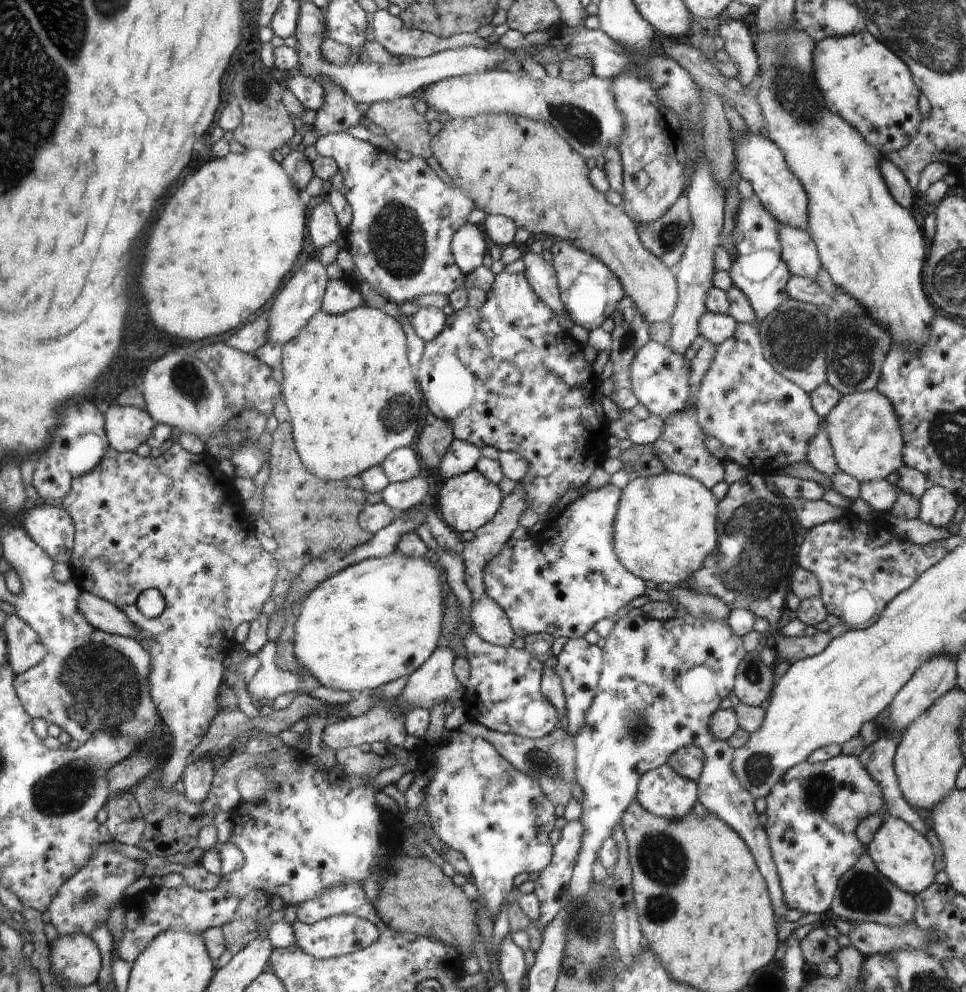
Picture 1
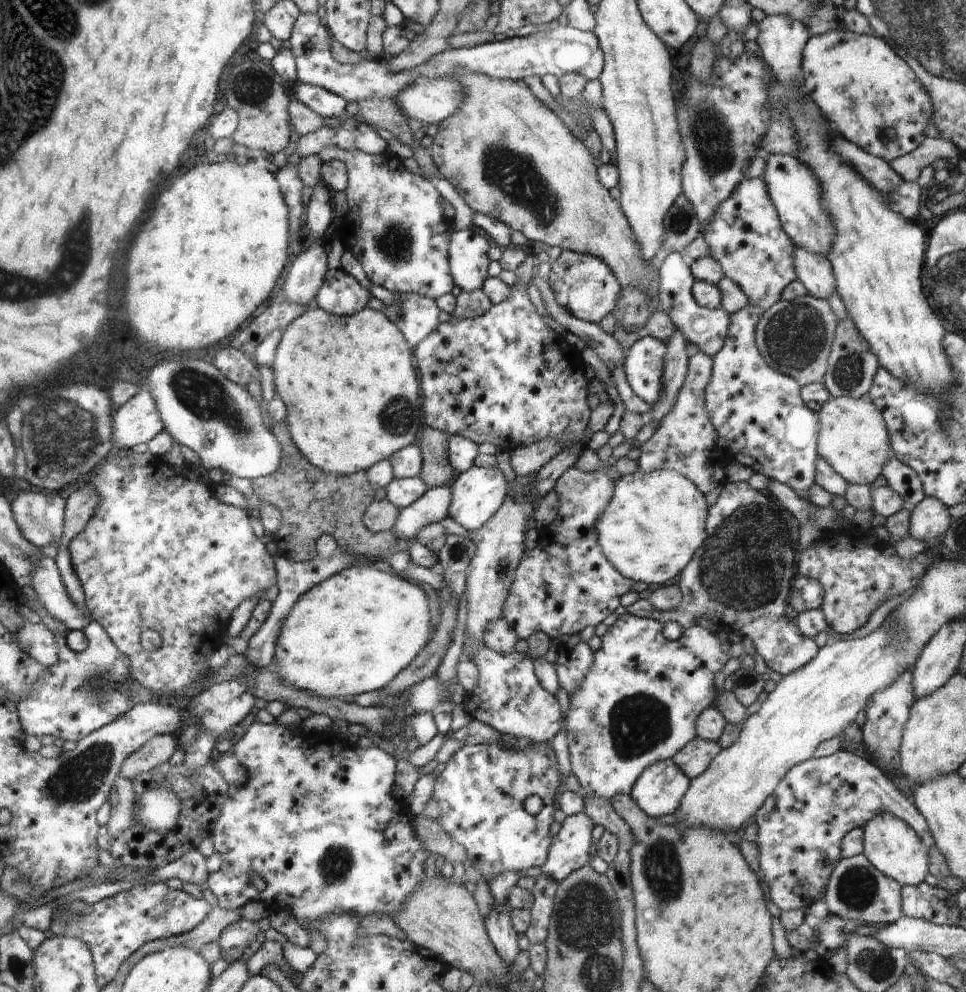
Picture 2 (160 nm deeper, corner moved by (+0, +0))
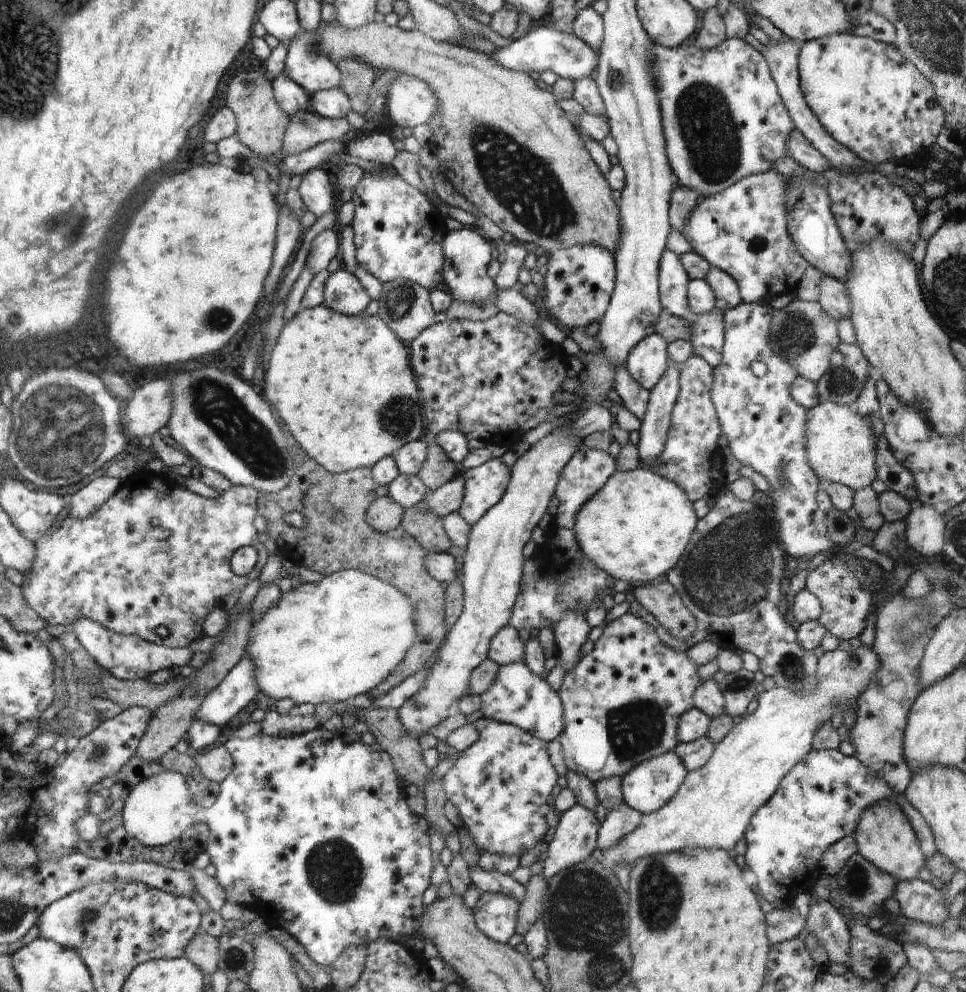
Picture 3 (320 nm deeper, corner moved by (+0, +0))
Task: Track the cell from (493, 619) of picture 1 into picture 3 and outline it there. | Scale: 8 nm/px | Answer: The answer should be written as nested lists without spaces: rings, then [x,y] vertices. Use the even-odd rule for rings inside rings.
[[[510,626],[498,631],[492,640],[488,658],[499,666],[524,662],[525,644],[522,643],[518,631]]]

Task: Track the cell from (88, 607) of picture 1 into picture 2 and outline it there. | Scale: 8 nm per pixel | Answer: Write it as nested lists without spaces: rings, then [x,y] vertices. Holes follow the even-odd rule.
[[[43,551],[34,563],[32,586],[51,615],[63,622],[69,631],[83,630],[91,622],[89,609],[78,607],[70,598],[65,583],[60,579],[55,559],[47,556]]]

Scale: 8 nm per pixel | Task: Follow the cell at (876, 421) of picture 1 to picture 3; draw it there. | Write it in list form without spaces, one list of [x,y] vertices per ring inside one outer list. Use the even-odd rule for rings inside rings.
[[[826,401],[808,409],[805,452],[808,454],[809,467],[820,482],[840,483],[855,492],[871,486],[876,478],[876,438],[864,418],[860,418],[859,413],[851,412],[848,405]]]

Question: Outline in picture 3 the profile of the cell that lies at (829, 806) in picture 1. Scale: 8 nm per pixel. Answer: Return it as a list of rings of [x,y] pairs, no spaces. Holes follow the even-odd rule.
[[[839,749],[809,752],[802,764],[786,776],[778,796],[765,804],[754,816],[750,832],[746,832],[745,861],[756,874],[759,894],[770,904],[782,900],[792,902],[798,894],[813,894],[817,879],[824,872],[821,858],[824,851],[857,830],[861,815],[873,805],[894,800],[912,822],[922,852],[929,859],[936,851],[933,831],[925,818],[911,805],[904,794],[894,794],[890,785],[873,769],[863,765],[856,756],[847,757]]]

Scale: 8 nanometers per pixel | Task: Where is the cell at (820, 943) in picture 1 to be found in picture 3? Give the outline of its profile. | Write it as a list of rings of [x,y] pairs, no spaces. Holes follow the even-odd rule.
[[[790,908],[773,909],[766,913],[766,920],[770,922],[770,942],[778,944],[786,939],[798,937],[802,928],[805,927],[806,921]]]

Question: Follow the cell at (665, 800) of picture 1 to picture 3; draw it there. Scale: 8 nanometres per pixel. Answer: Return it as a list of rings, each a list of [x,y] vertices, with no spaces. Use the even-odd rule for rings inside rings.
[[[673,750],[666,751],[653,759],[645,760],[622,777],[621,789],[624,802],[630,808],[641,812],[642,815],[657,811],[670,802],[676,792],[680,790],[681,784],[688,778],[688,772],[686,764]]]

